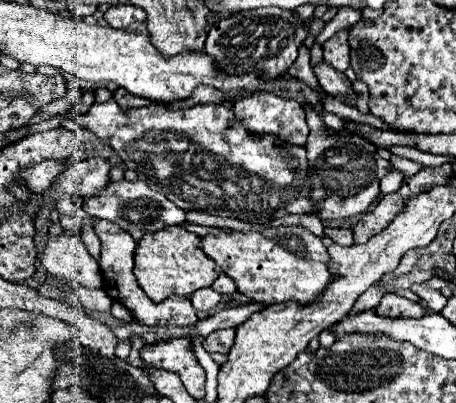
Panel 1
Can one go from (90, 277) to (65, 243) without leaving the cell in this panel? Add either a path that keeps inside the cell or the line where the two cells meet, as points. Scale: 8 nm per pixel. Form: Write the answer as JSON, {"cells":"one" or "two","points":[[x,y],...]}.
{"cells":"one","points":[[85,267],[60,255]]}

